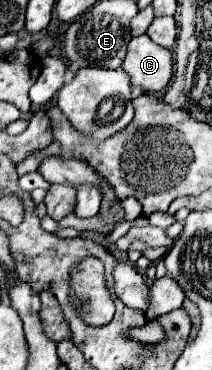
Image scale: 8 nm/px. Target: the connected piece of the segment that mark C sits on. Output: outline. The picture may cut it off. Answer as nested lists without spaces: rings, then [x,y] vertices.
[[[147,35],[133,37],[131,43],[129,43],[127,57],[123,61],[123,69],[129,75],[133,87],[141,87],[143,91],[151,91],[151,93],[163,91],[167,87],[167,83],[171,81],[171,75],[173,75],[171,51],[165,49],[165,47],[161,47],[161,45],[157,45],[157,43],[153,43]]]

